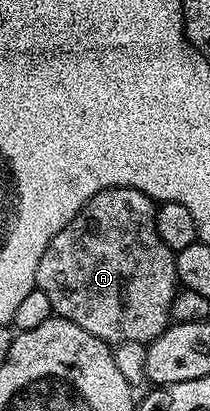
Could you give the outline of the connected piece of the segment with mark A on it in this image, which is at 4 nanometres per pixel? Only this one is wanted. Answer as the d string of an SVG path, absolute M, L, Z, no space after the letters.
M106 189L97 195L93 195L93 199L89 199L87 206L47 244L45 255L41 255L41 263L37 263L35 283L37 288L45 291L52 310L58 316L65 318L66 321L77 323L77 327L85 327L85 331L89 331L89 335L97 335L97 339L108 343L124 341L150 343L156 341L162 335L171 321L171 304L175 299L177 286L179 285L179 275L175 266L175 253L163 242L161 235L157 233L157 227L155 226L156 208L156 202L152 201L147 194L136 189Z

